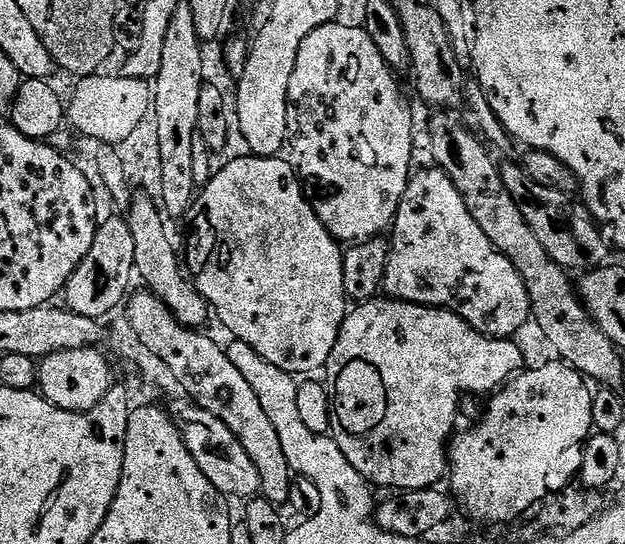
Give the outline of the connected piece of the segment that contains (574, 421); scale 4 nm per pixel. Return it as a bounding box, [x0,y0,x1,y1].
[448,363,593,524]

